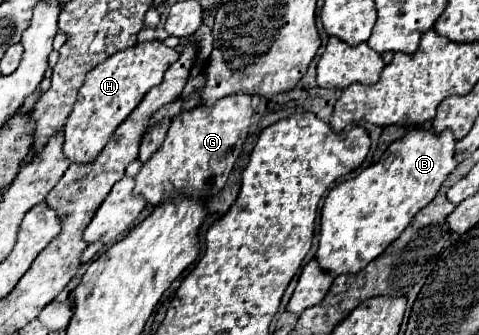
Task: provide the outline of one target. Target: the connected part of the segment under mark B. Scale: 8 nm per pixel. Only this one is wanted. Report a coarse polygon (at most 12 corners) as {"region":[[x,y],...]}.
{"region":[[414,128],[332,188],[316,260],[360,272],[456,168]]}

